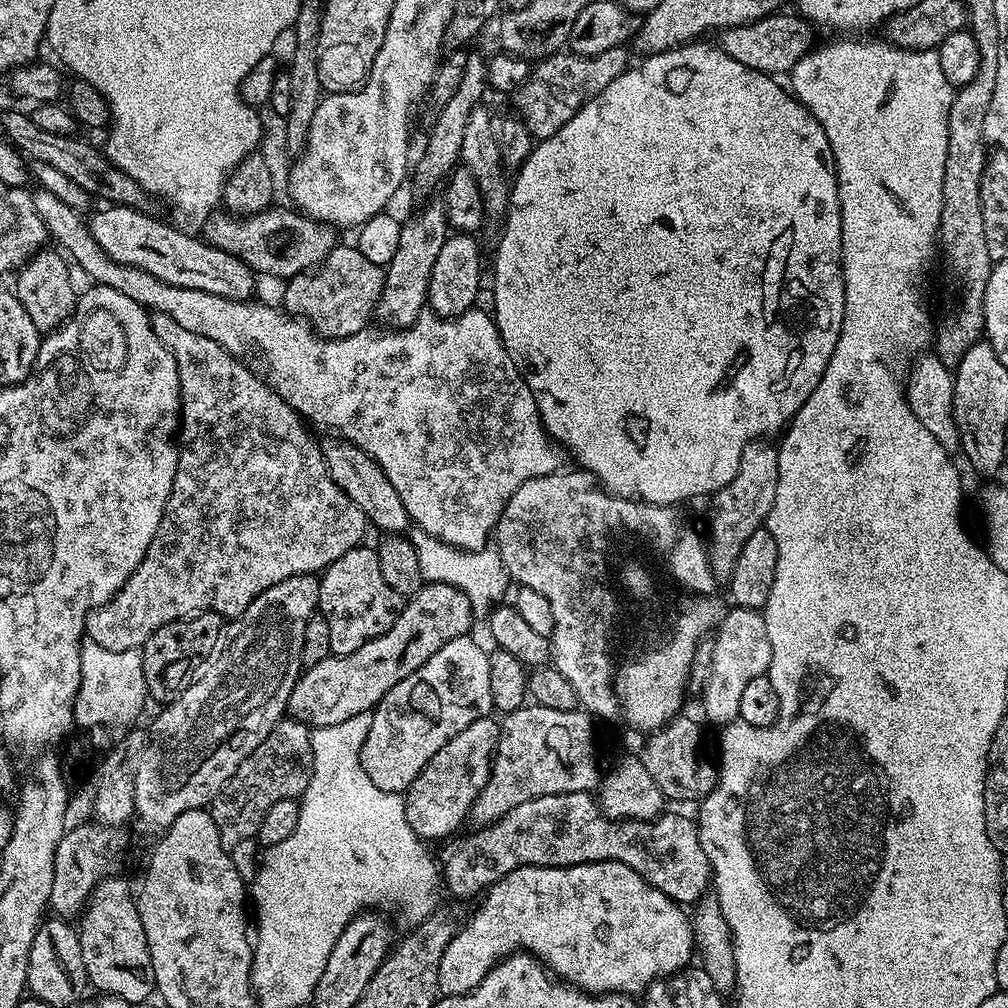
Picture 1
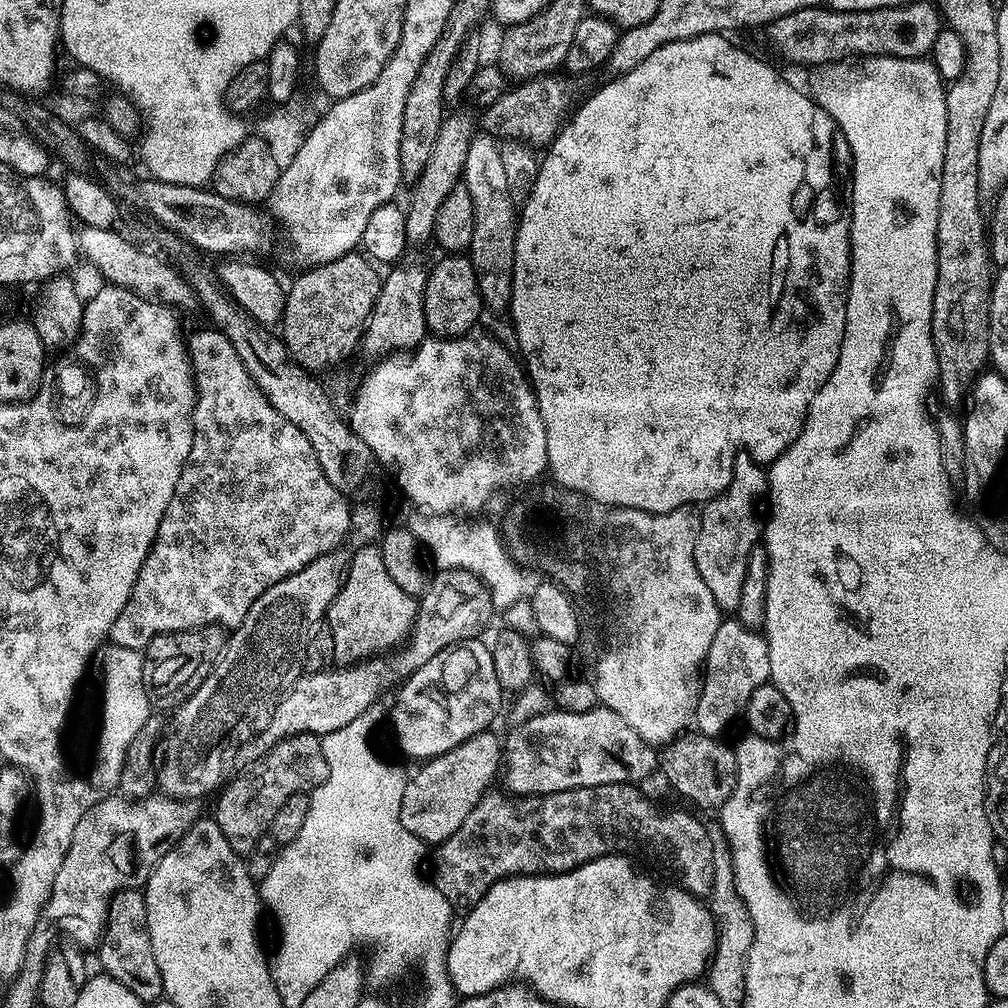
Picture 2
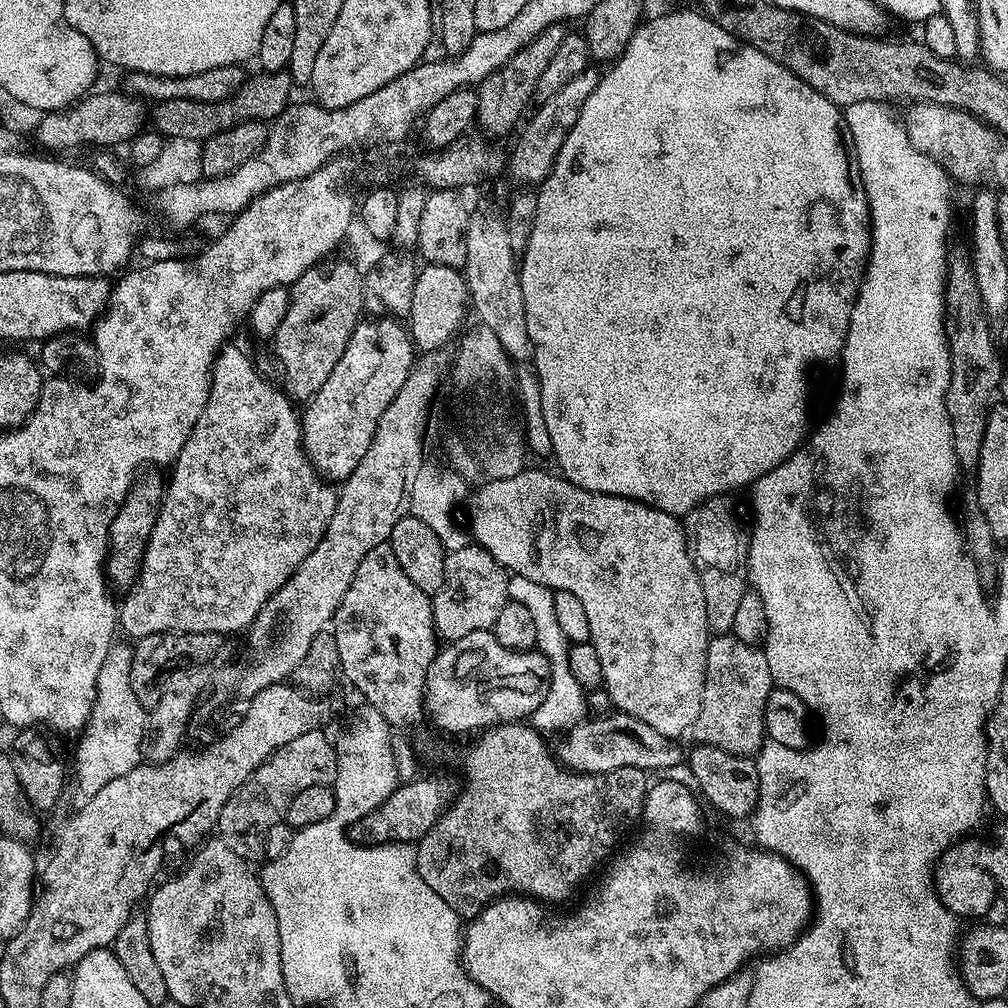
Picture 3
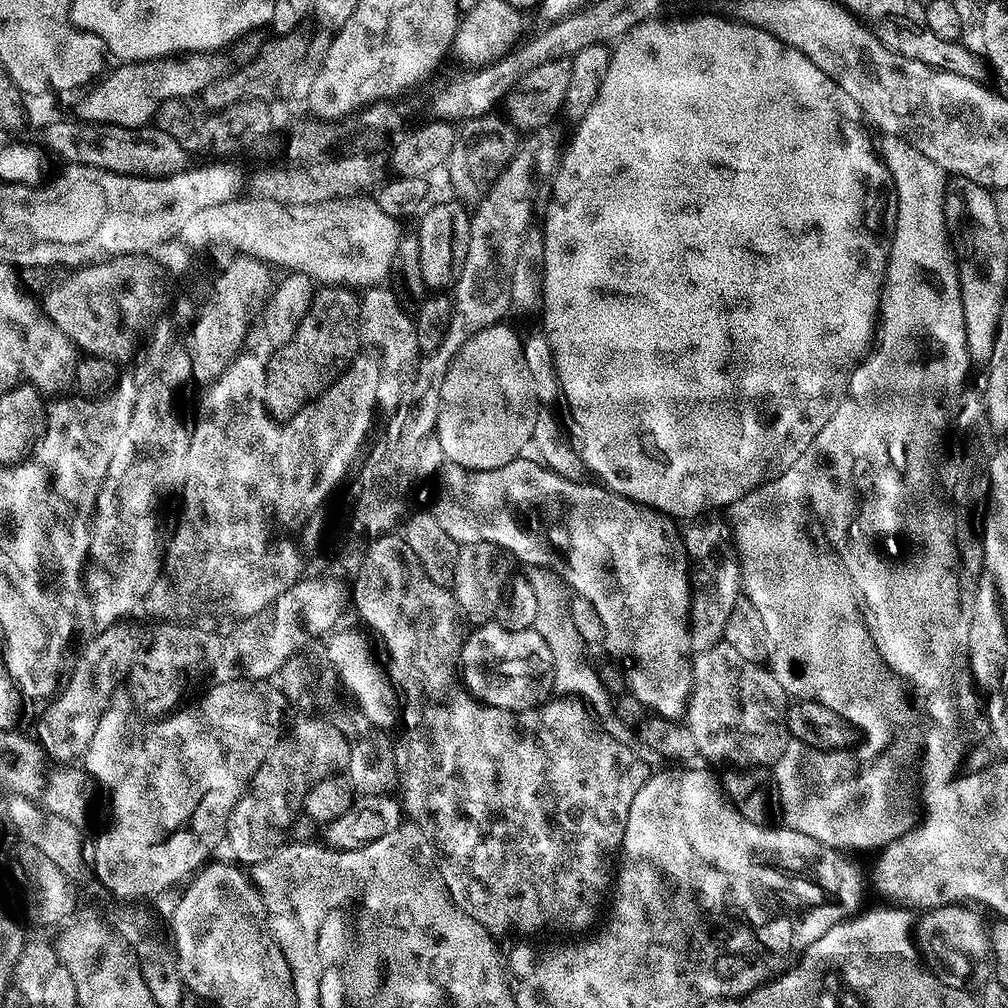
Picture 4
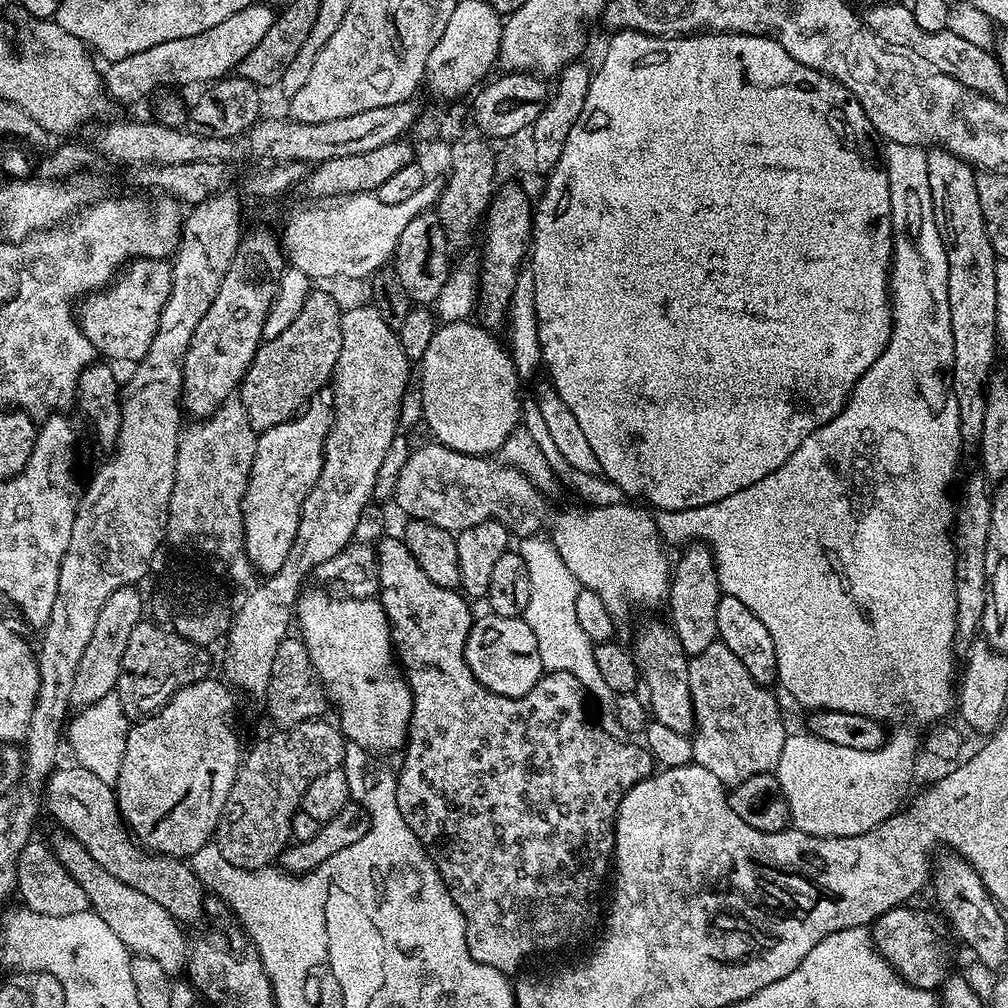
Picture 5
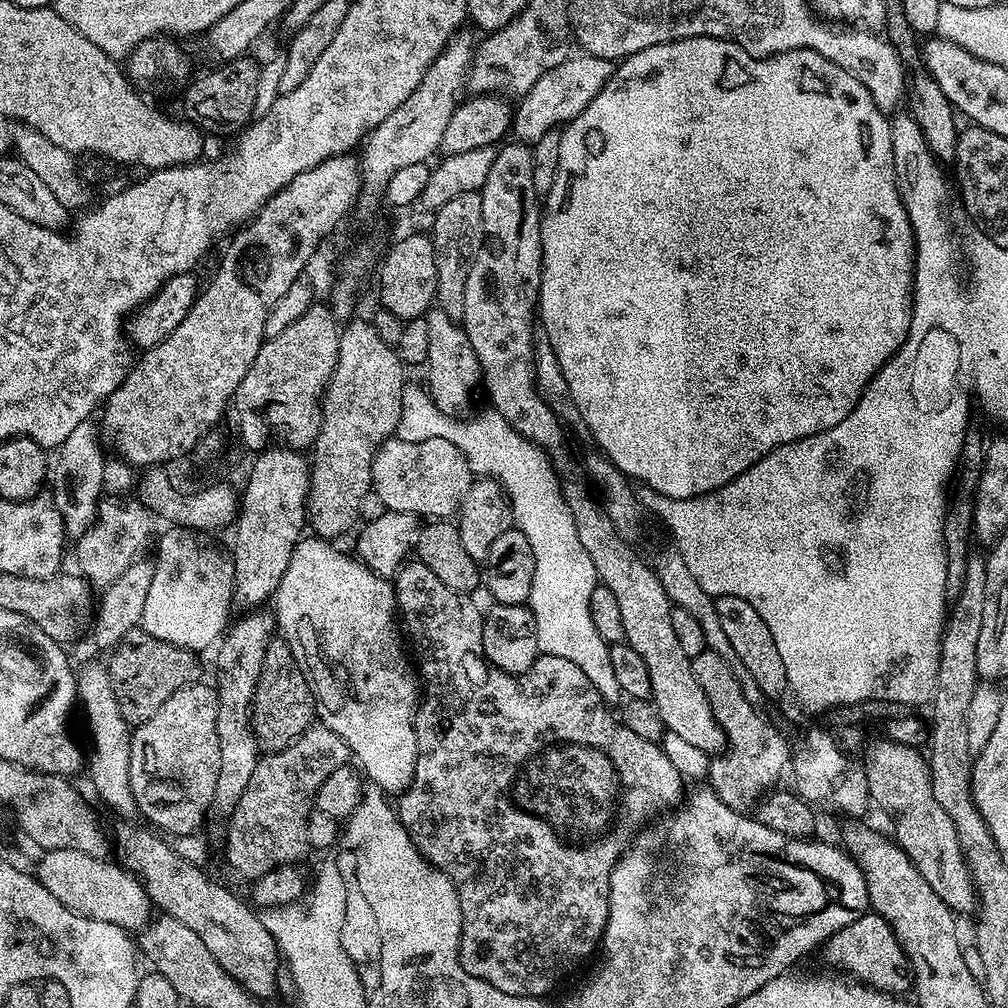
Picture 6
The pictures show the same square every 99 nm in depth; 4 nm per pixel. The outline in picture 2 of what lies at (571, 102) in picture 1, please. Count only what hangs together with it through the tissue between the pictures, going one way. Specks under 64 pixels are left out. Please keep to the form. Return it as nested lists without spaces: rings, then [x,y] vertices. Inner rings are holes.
[[[545,74],[512,86],[516,88],[509,87],[489,108],[479,113],[479,127],[481,124],[487,135],[495,136],[500,142],[516,141],[532,150],[547,149],[562,127],[560,118],[568,106],[568,88],[558,77]]]

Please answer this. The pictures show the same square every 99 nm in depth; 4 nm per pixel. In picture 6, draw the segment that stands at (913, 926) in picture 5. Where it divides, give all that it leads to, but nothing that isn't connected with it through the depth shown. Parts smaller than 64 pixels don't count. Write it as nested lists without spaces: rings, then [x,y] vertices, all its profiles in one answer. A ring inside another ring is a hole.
[[[869,910],[854,922],[850,922],[850,926],[835,932],[829,940],[824,941],[823,952],[825,962],[832,967],[829,969],[839,970],[851,979],[875,988],[878,992],[903,997],[913,991],[910,962],[894,930],[877,912]]]

